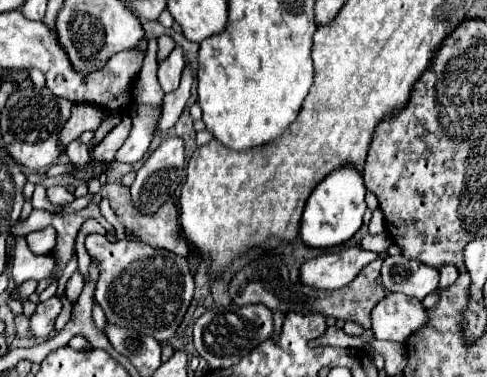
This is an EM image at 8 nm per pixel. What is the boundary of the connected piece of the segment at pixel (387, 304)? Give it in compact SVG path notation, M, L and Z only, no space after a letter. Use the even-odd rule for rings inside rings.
M387 293L371 311L371 329L377 339L405 343L411 333L425 325L427 311L421 301L403 293Z

